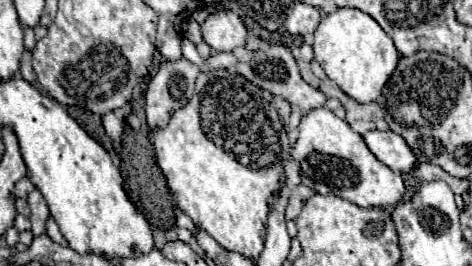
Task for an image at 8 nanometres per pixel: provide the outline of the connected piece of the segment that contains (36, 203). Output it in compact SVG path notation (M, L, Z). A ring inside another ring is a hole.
M34 189L28 195L28 205L32 209L32 217L30 217L30 221L32 221L32 233L34 235L42 235L44 233L44 223L46 223L48 215L50 215L44 195L38 189Z

